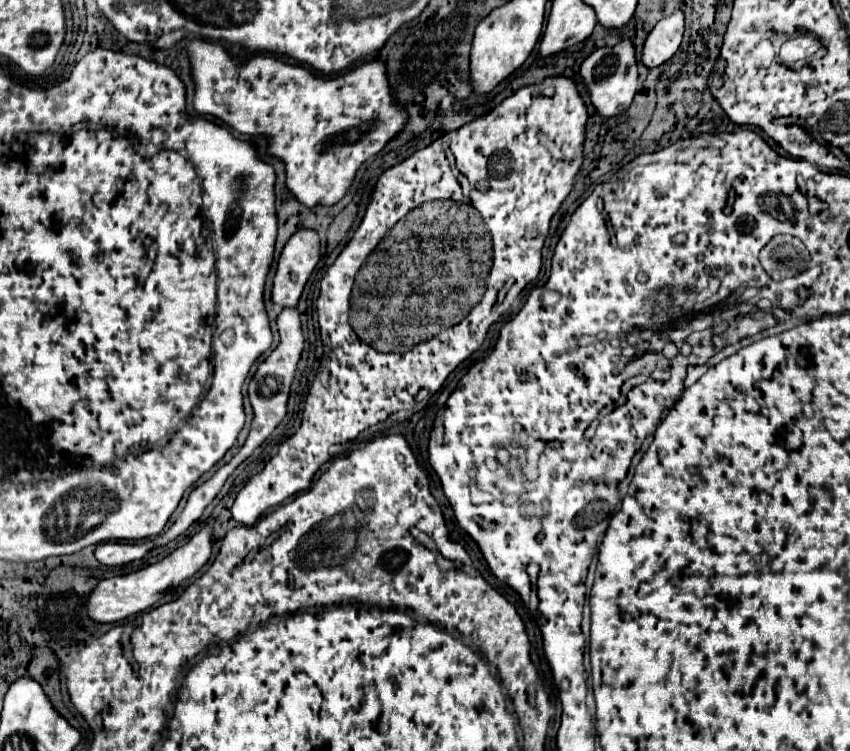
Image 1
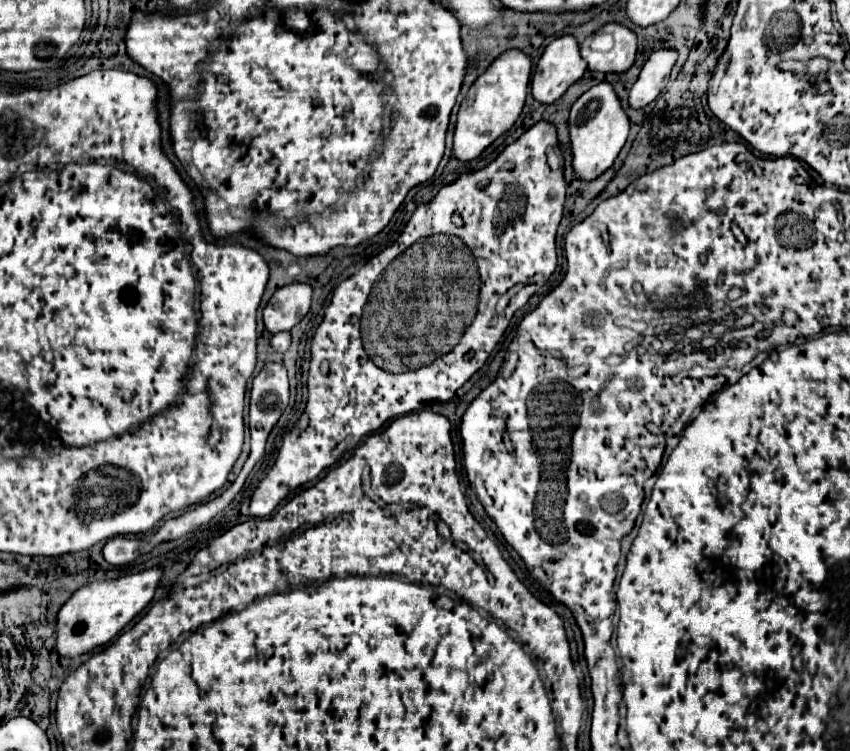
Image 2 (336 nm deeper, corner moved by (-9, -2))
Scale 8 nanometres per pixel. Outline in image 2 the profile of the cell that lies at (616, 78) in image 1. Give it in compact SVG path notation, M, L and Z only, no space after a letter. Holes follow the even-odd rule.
M608 82L592 86L584 92L572 106L568 118L568 134L570 134L570 148L572 148L572 170L574 176L582 182L596 180L604 174L620 154L630 130L630 120L622 110L618 96L614 94Z

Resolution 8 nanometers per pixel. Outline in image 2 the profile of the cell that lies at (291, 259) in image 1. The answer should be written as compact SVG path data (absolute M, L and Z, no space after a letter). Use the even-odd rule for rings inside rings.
M290 284L290 288L280 288L278 292L274 292L268 306L264 308L264 326L266 326L266 330L270 334L290 332L308 314L310 300L312 300L312 288L306 288L306 284Z

